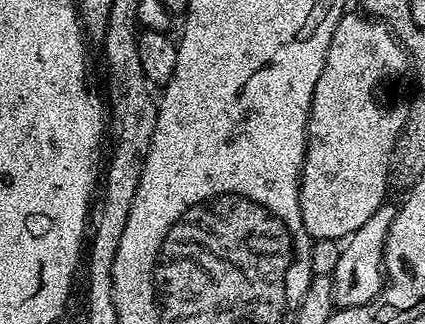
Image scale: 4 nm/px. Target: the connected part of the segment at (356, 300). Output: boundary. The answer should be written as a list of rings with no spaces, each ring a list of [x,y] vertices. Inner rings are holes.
[[[384,203],[369,219],[369,223],[357,227],[357,231],[353,231],[350,237],[342,242],[337,265],[330,275],[331,295],[338,308],[361,307],[378,297],[379,292],[383,290],[383,248],[389,235],[389,227],[395,218],[395,211],[394,204]]]

